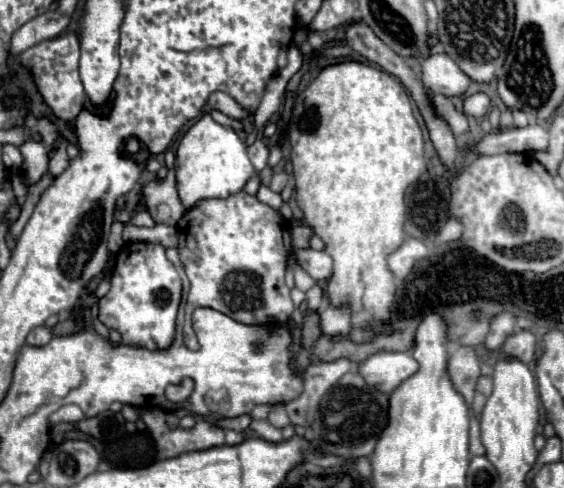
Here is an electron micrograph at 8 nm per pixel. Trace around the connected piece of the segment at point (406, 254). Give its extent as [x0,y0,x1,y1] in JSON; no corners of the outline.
[388,238,428,278]

